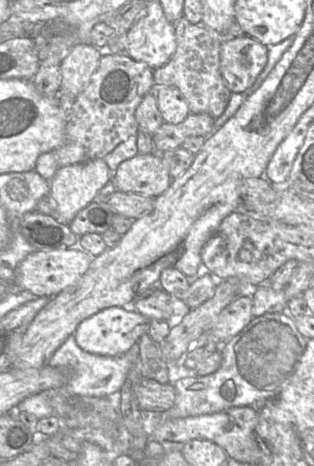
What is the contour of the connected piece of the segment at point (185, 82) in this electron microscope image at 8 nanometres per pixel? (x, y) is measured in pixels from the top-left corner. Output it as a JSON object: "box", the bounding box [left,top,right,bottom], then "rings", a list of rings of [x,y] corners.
{"box":[153,17,232,119],"rings":[[[182,17],[173,22],[176,51],[163,66],[153,69],[156,85],[169,85],[179,89],[191,113],[205,113],[214,119],[226,109],[232,92],[227,87],[220,70],[222,34],[202,24],[193,24]]]}

